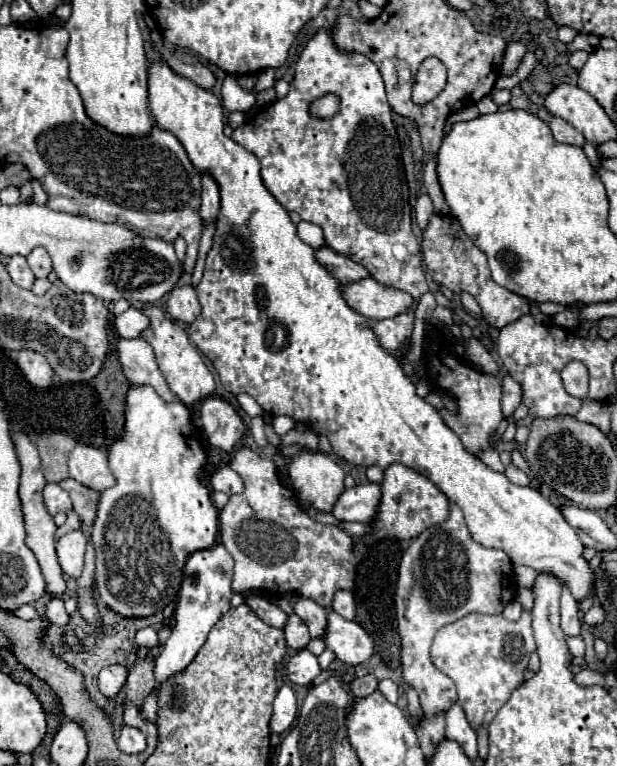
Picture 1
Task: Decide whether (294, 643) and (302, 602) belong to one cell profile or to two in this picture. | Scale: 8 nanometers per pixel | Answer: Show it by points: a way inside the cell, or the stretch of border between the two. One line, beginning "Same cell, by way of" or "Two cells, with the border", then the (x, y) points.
Two cells, with the border (294, 614), (297, 614), (301, 619), (303, 619), (303, 621), (305, 621), (306, 626), (309, 628), (310, 636), (312, 638)

